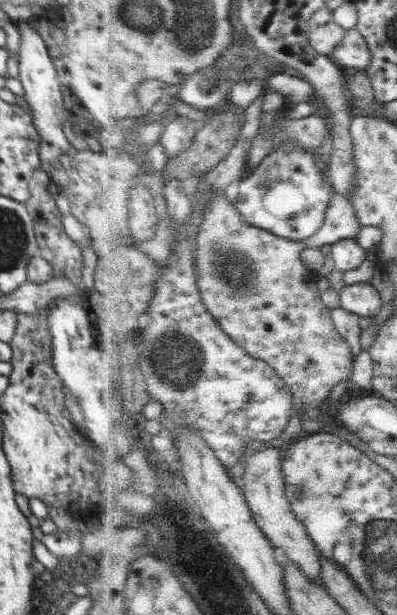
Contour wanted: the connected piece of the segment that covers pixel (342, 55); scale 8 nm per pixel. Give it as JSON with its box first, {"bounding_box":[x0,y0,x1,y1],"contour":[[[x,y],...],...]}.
{"bounding_box":[333,28,373,71],"contour":[[[357,28],[348,29],[333,58],[346,70],[367,71],[373,61],[373,50],[368,39]]]}

